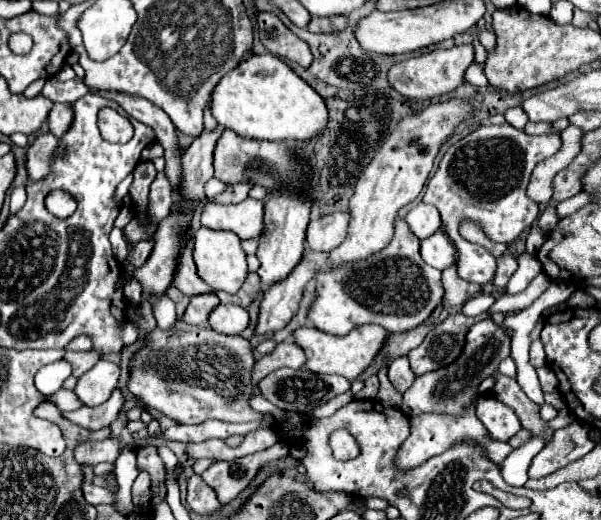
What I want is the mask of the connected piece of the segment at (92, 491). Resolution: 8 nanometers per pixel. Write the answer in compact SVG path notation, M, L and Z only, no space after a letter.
M83 482L83 486L81 486L81 490L83 490L83 496L85 496L85 500L89 502L89 504L113 504L113 500L115 500L115 494L113 494L113 490L109 490L109 488L103 488L103 486L95 486L95 484L87 484L87 482Z

